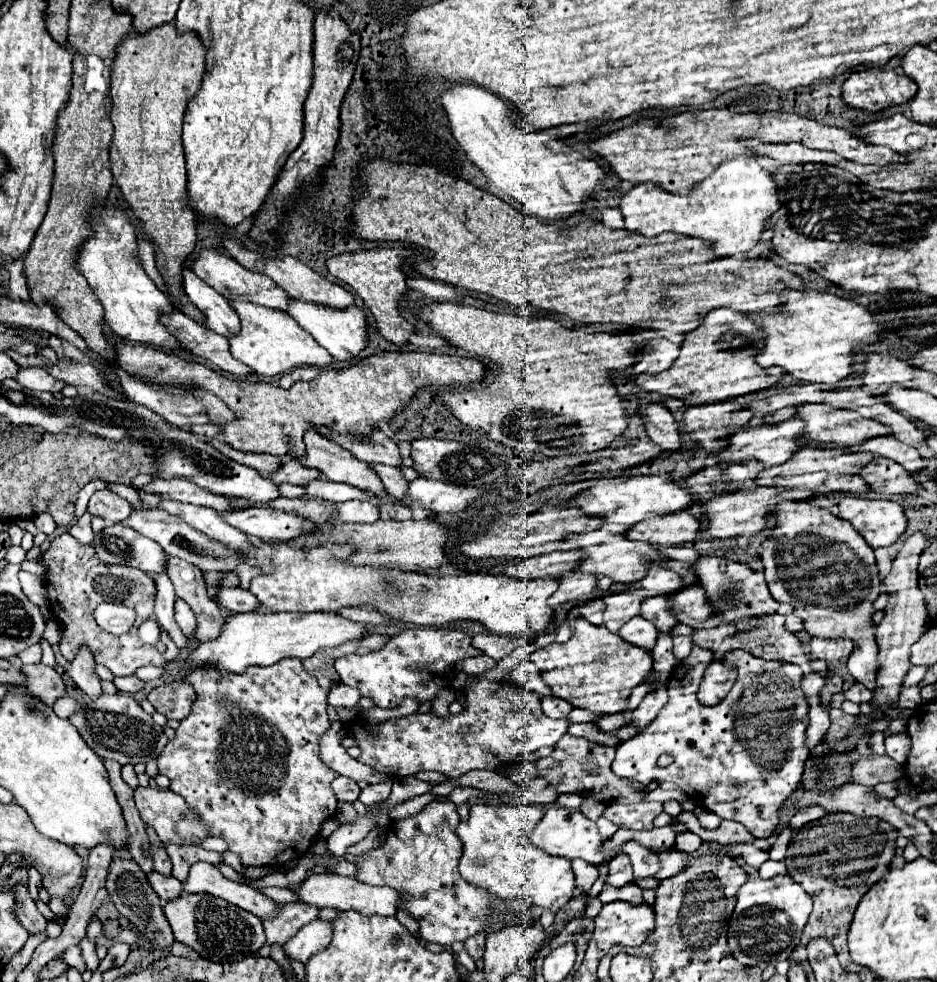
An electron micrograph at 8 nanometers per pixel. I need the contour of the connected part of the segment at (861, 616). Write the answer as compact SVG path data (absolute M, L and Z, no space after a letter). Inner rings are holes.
M867 608L867 610L851 610L843 616L837 616L837 618L815 618L815 620L805 620L803 622L803 630L813 636L813 638L823 638L823 640L829 640L829 638L849 638L853 640L853 652L849 656L849 672L851 676L865 684L865 688L873 690L875 688L875 674L877 674L877 654L879 654L879 646L877 646L877 624L873 622L873 608Z

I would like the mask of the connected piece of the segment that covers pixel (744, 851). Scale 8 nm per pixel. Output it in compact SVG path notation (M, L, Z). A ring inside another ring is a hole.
M733 844L733 846L727 846L729 848L729 856L743 856L745 858L745 862L749 864L749 866L753 866L753 868L759 868L769 856L767 856L767 852L763 852L763 850L757 850L755 846L751 846L751 844Z

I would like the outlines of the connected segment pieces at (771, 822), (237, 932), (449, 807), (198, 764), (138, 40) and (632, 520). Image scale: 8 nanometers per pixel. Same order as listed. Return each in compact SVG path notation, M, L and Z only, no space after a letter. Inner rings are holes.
M745 650L729 652L725 656L725 664L737 670L737 680L731 692L715 706L703 706L697 700L701 674L677 672L679 680L669 680L667 686L669 702L659 710L655 720L645 726L645 730L619 742L611 768L617 776L637 780L643 786L655 782L661 790L683 790L697 806L707 808L721 818L741 822L757 838L767 838L779 824L777 810L799 786L805 760L809 758L809 752L805 750L807 702L799 686L803 670L789 662L765 662ZM663 752L673 756L673 764L657 768L657 758Z
M183 892L177 900L169 900L163 906L163 912L173 928L175 940L191 946L205 960L239 962L247 956L257 954L259 948L265 944L261 920L255 914L241 910L239 906L233 906L217 896Z
M435 800L419 814L393 822L387 830L385 842L379 848L359 854L355 862L355 878L359 882L397 890L399 908L417 920L419 932L427 942L441 946L449 946L455 940L467 940L485 930L491 922L493 910L493 894L485 888L467 884L459 874L457 866L463 844L455 834L457 824L457 806L453 802Z
M281 660L275 666L267 666L267 668L249 668L245 674L227 674L215 668L197 668L189 674L187 682L195 688L197 700L191 708L191 714L185 720L181 720L175 740L171 740L165 746L165 752L161 752L157 760L159 774L165 774L171 780L171 790L183 796L189 808L193 808L199 814L201 822L207 826L209 836L223 838L229 850L241 858L243 866L281 866L293 858L301 858L311 848L311 842L317 838L321 824L327 818L331 818L337 810L337 796L331 790L331 782L337 778L337 772L325 766L325 762L319 756L319 740L331 728L331 720L327 714L327 692L303 666L295 666L295 660Z
M173 22L151 28L145 34L129 32L125 40L121 40L117 48L117 58L113 62L111 72L111 96L113 110L111 122L115 126L113 146L111 146L111 172L115 182L119 184L125 200L133 208L135 216L141 220L143 232L155 242L157 250L157 266L167 282L167 290L171 292L171 302L191 316L197 322L203 322L201 312L189 304L185 292L181 292L181 266L185 258L195 248L195 212L187 202L187 170L185 170L185 152L183 152L183 116L187 112L189 100L201 90L201 80L205 74L205 56L203 40L195 32L181 32Z
M627 476L627 478L601 478L601 480L603 482L599 486L583 490L577 496L573 496L571 500L567 500L567 506L575 506L575 508L583 510L587 516L597 516L605 522L633 526L651 514L661 516L661 514L679 512L695 502L687 490L683 490L675 482L671 482L667 478L659 478L659 476Z

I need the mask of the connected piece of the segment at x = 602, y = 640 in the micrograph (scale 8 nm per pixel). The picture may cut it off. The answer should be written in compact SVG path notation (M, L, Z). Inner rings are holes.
M583 616L575 618L573 634L565 644L553 642L545 648L539 648L529 656L529 660L535 662L553 696L567 700L575 708L587 708L595 714L615 714L625 710L629 692L643 682L653 666L653 658L647 650L621 640L603 626L589 624Z

